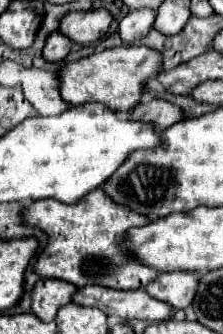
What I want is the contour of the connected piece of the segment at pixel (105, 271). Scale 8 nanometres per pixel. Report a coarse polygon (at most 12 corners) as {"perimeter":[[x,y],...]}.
{"perimeter":[[89,191],[21,209],[47,247],[33,271],[75,287],[139,289],[159,273],[119,243],[149,223]]}

